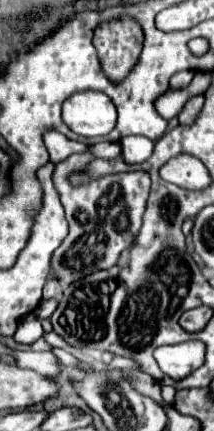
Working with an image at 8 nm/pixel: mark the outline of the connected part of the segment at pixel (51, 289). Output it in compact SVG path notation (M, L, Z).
M49 278L45 284L45 290L43 290L43 300L59 298L59 294L61 294L61 284L55 278Z

